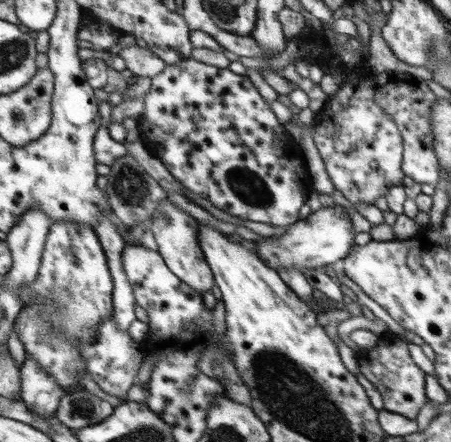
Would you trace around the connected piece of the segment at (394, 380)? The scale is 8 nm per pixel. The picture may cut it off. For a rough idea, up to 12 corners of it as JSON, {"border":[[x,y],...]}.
{"border":[[385,332],[357,352],[384,409],[414,420],[430,403],[430,373],[410,343]]}

